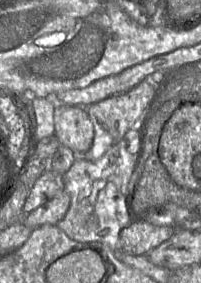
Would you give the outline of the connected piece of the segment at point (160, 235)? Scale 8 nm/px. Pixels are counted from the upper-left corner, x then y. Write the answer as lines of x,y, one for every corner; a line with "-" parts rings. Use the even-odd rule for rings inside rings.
134,219
120,232
121,249
131,255
147,255
169,239
175,230
173,226
156,225
144,219

